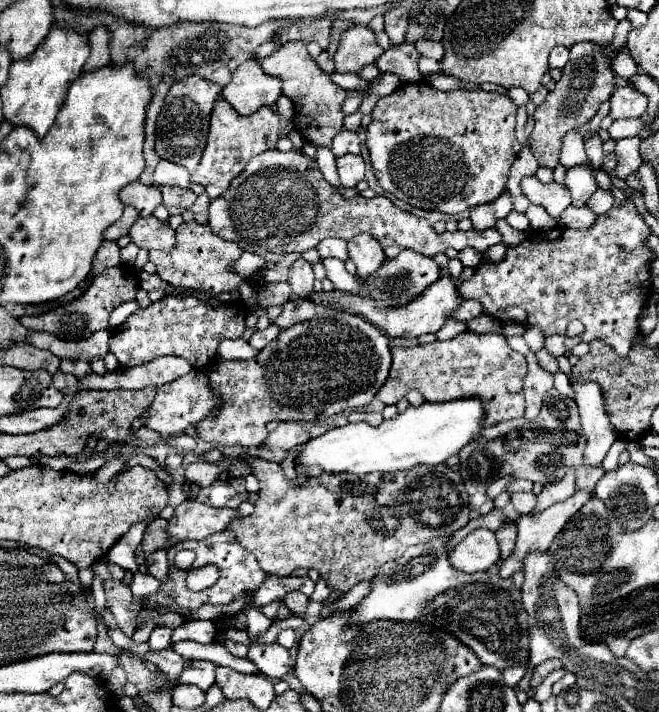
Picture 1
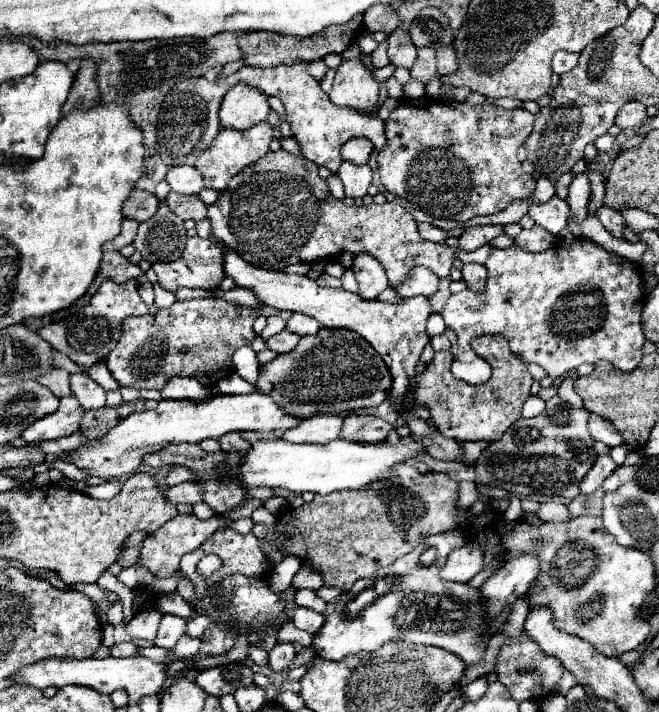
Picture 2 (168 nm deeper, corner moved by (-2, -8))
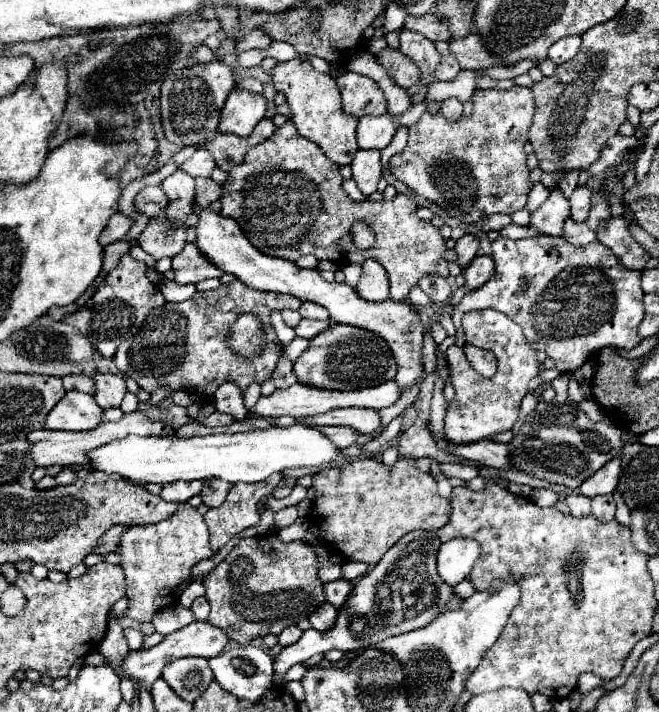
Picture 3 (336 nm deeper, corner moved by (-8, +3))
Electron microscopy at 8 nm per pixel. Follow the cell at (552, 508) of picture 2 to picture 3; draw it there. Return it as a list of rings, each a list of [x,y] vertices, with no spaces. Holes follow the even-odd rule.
[[[570,494],[570,496],[566,496],[566,504],[570,506],[570,514],[572,514],[572,516],[576,516],[576,518],[588,516],[588,514],[592,512],[590,498],[580,496],[580,494]]]

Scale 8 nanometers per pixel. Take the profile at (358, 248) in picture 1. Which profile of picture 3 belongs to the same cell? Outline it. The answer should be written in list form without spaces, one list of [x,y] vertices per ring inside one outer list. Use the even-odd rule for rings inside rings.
[[[366,260],[362,264],[362,276],[356,284],[356,292],[368,302],[388,300],[388,274],[378,260]]]

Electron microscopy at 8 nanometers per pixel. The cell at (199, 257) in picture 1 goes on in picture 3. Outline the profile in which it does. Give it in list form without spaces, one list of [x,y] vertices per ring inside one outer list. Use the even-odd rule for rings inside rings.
[[[186,244],[186,248],[172,258],[174,280],[178,284],[196,284],[206,278],[220,278],[224,272],[196,248],[196,244]]]

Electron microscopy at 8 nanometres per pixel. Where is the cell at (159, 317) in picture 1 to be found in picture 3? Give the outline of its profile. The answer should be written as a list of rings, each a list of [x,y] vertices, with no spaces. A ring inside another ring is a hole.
[[[234,280],[232,284],[228,286],[220,286],[218,290],[212,290],[212,292],[196,292],[190,300],[186,302],[166,302],[162,308],[156,308],[148,314],[148,318],[144,320],[140,332],[136,334],[138,338],[136,340],[128,340],[124,342],[114,360],[116,360],[116,366],[126,374],[126,376],[132,376],[138,386],[142,390],[146,390],[148,394],[152,394],[156,388],[160,386],[166,386],[168,390],[176,392],[176,390],[188,390],[188,392],[198,392],[202,394],[204,398],[212,398],[216,388],[224,382],[234,382],[238,388],[242,388],[242,394],[246,392],[246,388],[252,384],[252,382],[266,382],[272,378],[272,372],[278,364],[280,358],[284,358],[284,352],[282,348],[276,344],[276,336],[274,336],[274,342],[270,342],[264,352],[256,358],[242,358],[242,356],[236,356],[232,350],[226,348],[226,338],[228,338],[228,328],[232,326],[234,320],[238,320],[240,314],[244,312],[254,312],[256,316],[262,316],[262,320],[266,324],[270,324],[270,314],[274,310],[284,310],[284,308],[290,308],[290,310],[298,310],[302,306],[302,300],[298,298],[290,298],[286,294],[272,294],[272,292],[260,292],[260,290],[254,290],[254,288],[248,288],[246,284],[242,284],[240,280]]]

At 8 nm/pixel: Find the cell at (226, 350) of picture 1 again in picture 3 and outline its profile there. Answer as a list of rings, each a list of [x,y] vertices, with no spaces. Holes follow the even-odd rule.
[[[296,336],[296,338],[294,338],[294,342],[292,342],[290,346],[286,346],[286,348],[284,348],[284,354],[286,354],[286,358],[288,358],[288,360],[296,362],[296,360],[298,360],[298,356],[300,356],[304,350],[308,350],[308,346],[310,346],[310,340]]]

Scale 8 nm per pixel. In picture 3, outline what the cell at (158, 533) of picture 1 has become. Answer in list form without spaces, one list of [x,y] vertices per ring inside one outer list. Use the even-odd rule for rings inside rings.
[[[112,526],[112,528],[104,534],[104,538],[98,540],[98,544],[92,548],[92,552],[94,552],[94,554],[108,554],[108,552],[114,552],[124,530],[126,530],[126,526]]]

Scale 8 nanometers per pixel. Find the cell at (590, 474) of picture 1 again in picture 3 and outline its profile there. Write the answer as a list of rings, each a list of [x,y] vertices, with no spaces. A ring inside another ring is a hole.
[[[612,494],[592,498],[592,516],[596,520],[610,522],[610,520],[614,520],[614,512],[616,512],[616,502],[614,502]]]

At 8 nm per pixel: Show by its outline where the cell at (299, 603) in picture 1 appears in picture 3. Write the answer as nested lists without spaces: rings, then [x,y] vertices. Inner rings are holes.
[[[326,602],[326,604],[324,604],[322,608],[318,608],[308,620],[310,620],[310,624],[312,624],[314,630],[326,632],[326,630],[330,630],[330,628],[336,624],[336,616],[338,616],[338,610],[332,608],[332,604]]]

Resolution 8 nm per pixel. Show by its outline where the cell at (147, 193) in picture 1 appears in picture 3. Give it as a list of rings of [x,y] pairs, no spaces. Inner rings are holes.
[[[146,186],[138,192],[134,206],[140,214],[148,218],[158,218],[158,216],[164,216],[164,210],[168,206],[168,196],[160,186]]]

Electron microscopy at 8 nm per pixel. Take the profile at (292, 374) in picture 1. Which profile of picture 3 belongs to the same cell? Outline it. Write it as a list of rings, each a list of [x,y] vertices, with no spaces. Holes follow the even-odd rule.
[[[334,324],[328,328],[328,332],[320,332],[320,336],[312,338],[312,348],[308,348],[308,352],[304,352],[304,356],[300,356],[300,360],[294,364],[294,372],[300,382],[316,388],[320,386],[338,390],[360,390],[384,384],[394,380],[396,370],[396,360],[380,336],[346,324]]]

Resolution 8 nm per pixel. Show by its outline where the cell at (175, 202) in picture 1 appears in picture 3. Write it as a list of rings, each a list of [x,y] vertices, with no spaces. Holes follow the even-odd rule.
[[[196,178],[196,204],[208,206],[222,196],[222,184],[212,178]]]

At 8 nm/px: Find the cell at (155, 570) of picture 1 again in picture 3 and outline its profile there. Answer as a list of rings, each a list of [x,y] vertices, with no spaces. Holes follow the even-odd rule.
[[[278,534],[240,540],[204,580],[212,608],[208,622],[226,628],[230,640],[242,646],[268,634],[278,636],[284,626],[308,618],[326,602],[318,570],[316,550],[304,540],[282,542]]]

